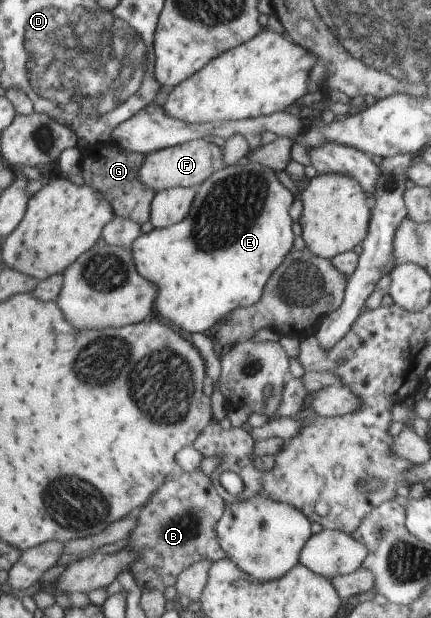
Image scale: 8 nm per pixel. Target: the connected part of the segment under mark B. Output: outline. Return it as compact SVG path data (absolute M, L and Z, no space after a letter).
M201 469L181 472L166 481L149 504L139 511L139 527L128 542L141 552L141 559L132 568L139 585L164 591L176 586L181 574L197 562L226 559L217 537L217 525L225 512L225 503L225 496Z

